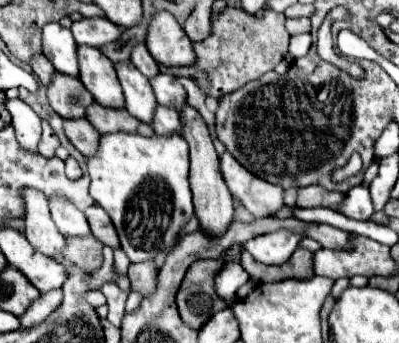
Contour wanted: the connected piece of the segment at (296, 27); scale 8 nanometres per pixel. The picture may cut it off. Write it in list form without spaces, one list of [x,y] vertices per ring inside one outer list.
[[[289,18],[285,22],[285,28],[291,36],[297,36],[297,34],[311,32],[311,22],[309,22],[309,18]]]

